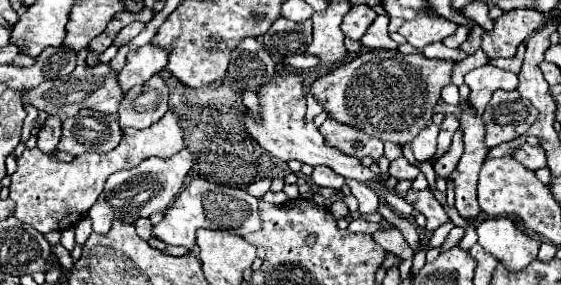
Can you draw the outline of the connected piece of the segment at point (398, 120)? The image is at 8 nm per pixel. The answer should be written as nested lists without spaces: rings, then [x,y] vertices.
[[[361,51],[349,63],[330,70],[310,86],[310,92],[345,125],[355,125],[381,141],[403,145],[413,141],[421,129],[429,127],[431,111],[441,97],[441,89],[451,83],[453,61],[427,59],[425,55],[403,55],[395,51]]]

